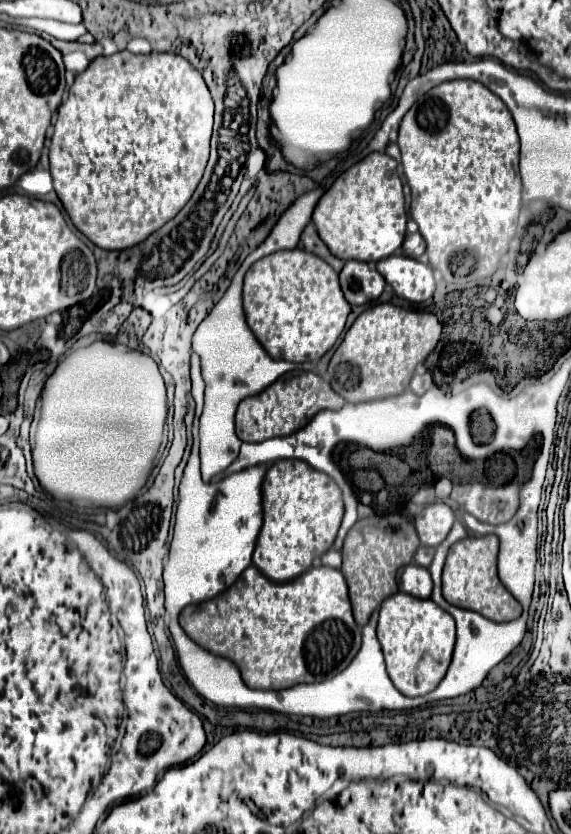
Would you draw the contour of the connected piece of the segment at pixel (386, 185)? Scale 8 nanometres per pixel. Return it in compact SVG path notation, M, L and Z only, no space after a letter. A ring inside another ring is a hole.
M372 152L332 184L332 188L320 198L314 210L314 224L318 228L320 238L326 242L330 252L340 260L362 260L362 262L378 262L382 258L392 256L404 242L406 236L406 200L402 192L402 180L396 172L396 160L384 152Z

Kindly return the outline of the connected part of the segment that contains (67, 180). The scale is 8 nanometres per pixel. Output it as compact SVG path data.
M128 50L116 52L112 56L98 56L96 60L90 62L90 66L76 76L68 98L60 104L58 108L58 120L54 124L54 136L52 136L52 146L50 146L50 172L54 178L54 190L68 212L72 224L98 248L104 250L124 250L132 248L140 242L144 242L152 232L162 228L168 220L172 220L188 202L188 198L194 194L206 162L208 162L208 152L210 152L210 136L212 136L212 116L214 116L214 102L210 96L210 90L202 78L202 74L182 56L176 54L162 54L162 52L152 52L152 54L132 54Z

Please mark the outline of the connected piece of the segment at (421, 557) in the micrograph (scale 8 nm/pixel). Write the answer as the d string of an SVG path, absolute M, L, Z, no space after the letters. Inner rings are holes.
M420 546L418 550L416 550L416 556L414 556L414 562L418 564L418 566L424 566L424 568L428 568L430 566L430 562L432 562L432 558L434 558L434 548L430 548L430 546Z

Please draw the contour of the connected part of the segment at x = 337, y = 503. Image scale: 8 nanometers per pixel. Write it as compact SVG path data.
M302 460L274 462L262 484L264 524L254 550L254 564L274 582L288 582L304 574L314 558L328 552L338 534L344 502L340 486L324 472L310 468Z

